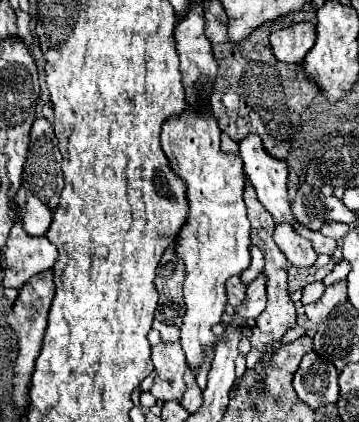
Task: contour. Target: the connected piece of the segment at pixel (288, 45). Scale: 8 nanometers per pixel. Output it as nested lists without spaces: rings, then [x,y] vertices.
[[[295,23],[291,27],[283,27],[271,33],[269,43],[273,49],[273,55],[283,63],[303,63],[305,53],[313,47],[313,41],[317,39],[315,23]]]

